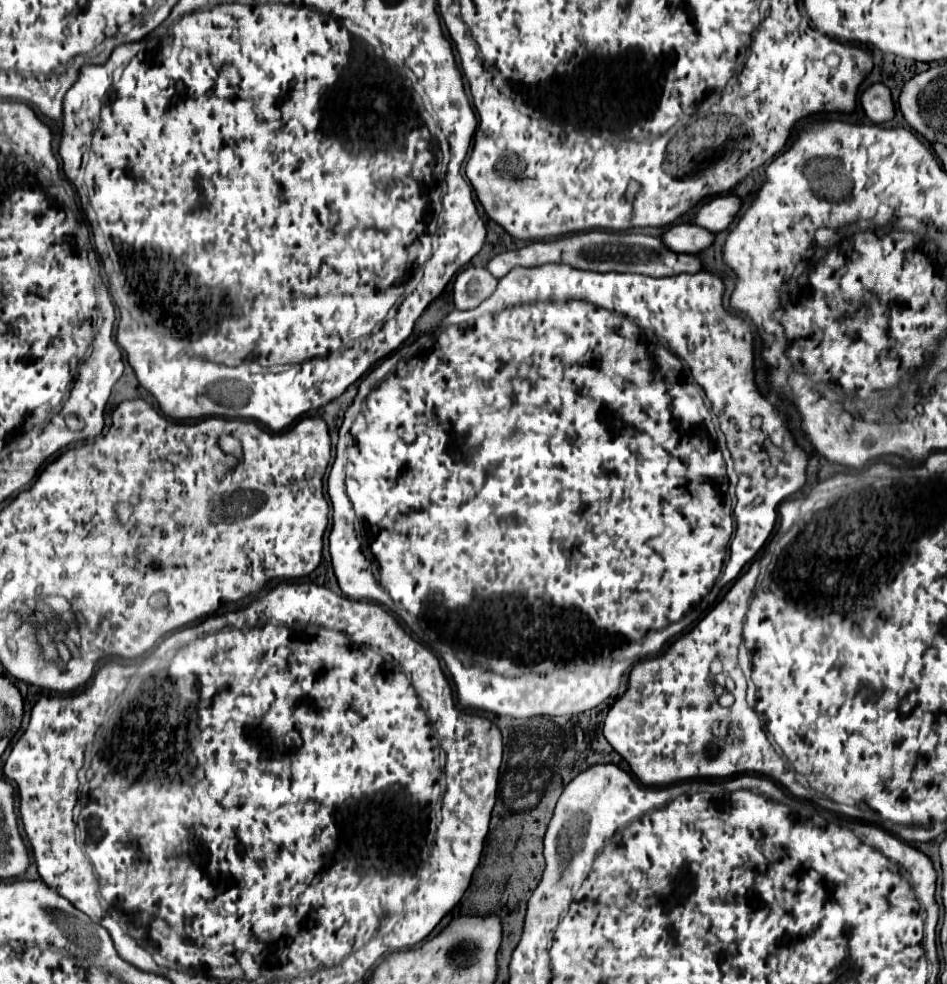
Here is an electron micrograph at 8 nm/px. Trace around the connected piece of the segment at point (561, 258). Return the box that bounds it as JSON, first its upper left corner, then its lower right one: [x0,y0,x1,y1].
[487,231,703,277]

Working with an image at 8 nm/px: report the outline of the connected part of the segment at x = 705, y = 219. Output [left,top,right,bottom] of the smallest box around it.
[693,195,741,233]

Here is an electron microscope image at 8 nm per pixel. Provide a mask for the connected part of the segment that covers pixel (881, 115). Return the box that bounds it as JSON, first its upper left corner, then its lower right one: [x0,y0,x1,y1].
[861,83,895,123]

